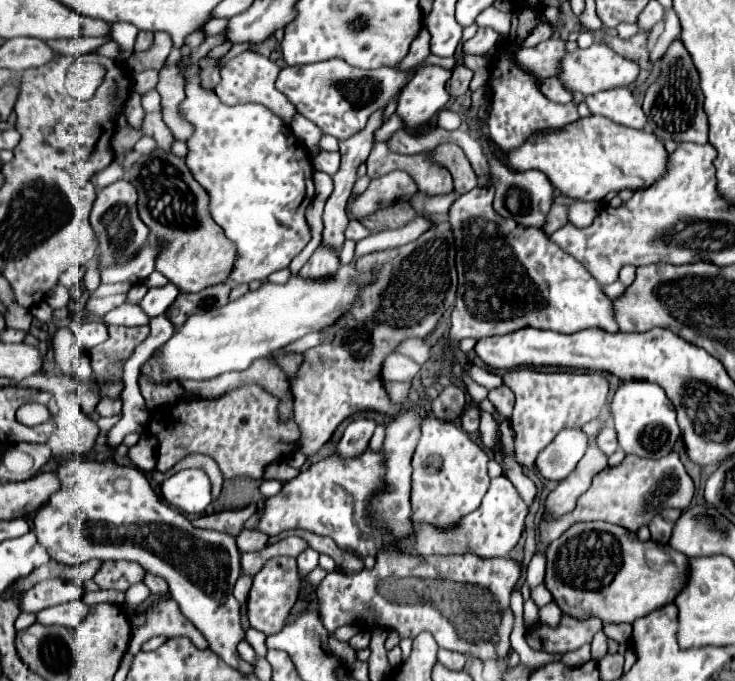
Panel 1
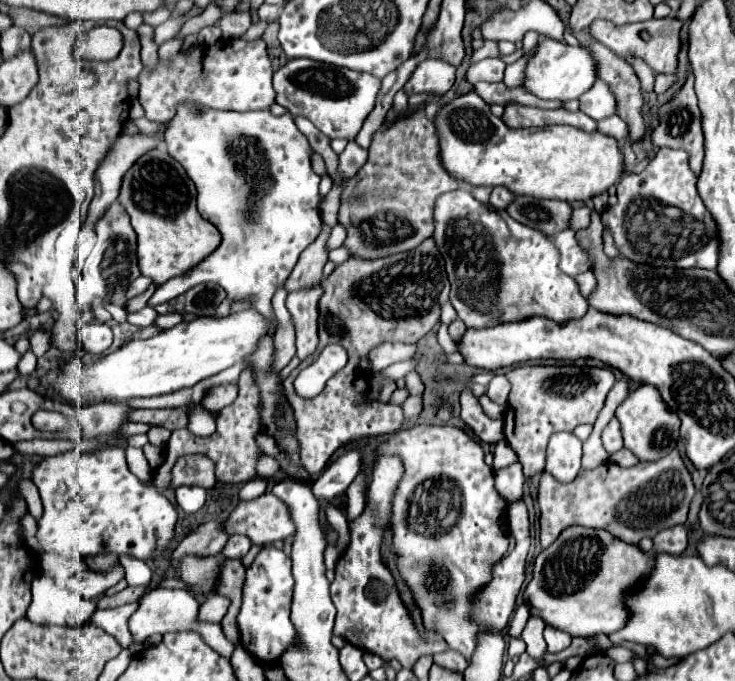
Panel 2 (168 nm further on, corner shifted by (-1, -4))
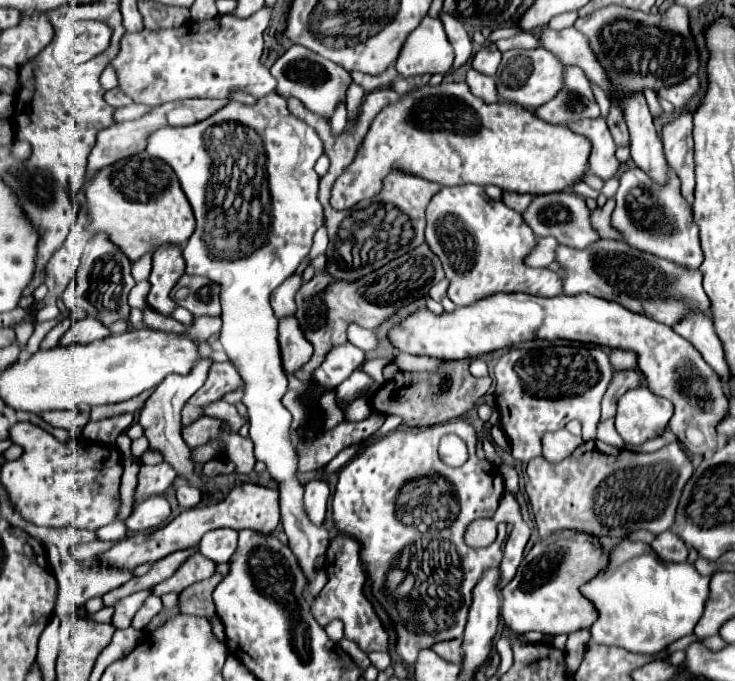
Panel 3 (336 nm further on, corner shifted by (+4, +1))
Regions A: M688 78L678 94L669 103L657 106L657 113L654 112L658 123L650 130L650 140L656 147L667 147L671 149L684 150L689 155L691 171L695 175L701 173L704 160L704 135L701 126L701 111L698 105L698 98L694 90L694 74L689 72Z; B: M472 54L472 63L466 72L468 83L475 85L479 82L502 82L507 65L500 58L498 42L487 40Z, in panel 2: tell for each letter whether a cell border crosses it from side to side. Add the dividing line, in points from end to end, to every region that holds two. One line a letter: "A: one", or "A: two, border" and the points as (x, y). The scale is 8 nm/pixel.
A: one
B: two, border (499, 57), (487, 56), (472, 63)

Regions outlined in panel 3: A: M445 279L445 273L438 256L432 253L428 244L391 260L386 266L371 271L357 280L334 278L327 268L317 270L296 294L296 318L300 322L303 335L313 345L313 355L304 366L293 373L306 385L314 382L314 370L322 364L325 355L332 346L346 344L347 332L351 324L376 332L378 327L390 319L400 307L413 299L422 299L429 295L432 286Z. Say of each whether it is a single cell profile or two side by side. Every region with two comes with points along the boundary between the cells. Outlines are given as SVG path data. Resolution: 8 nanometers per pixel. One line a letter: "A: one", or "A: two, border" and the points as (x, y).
A: one

